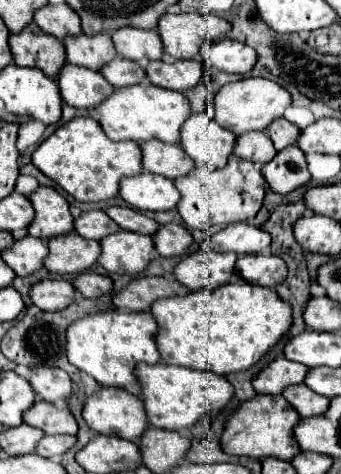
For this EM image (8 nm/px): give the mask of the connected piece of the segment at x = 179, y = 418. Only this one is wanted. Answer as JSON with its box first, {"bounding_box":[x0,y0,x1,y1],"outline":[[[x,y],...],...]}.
{"bounding_box":[134,363,234,447],"outline":[[[138,363],[134,375],[140,385],[140,397],[146,407],[146,417],[150,421],[148,427],[180,431],[190,439],[190,447],[192,436],[188,427],[194,425],[200,417],[212,413],[212,409],[222,409],[234,395],[232,385],[224,377],[208,371],[196,371],[196,369],[164,365],[164,363],[156,363],[156,365]]]}

